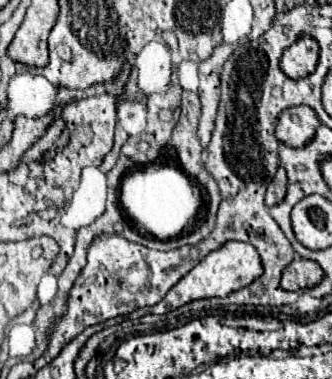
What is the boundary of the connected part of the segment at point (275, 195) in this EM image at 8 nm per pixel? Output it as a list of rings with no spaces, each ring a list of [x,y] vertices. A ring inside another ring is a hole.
[[[280,166],[276,170],[276,176],[272,178],[272,182],[266,188],[266,198],[264,198],[266,206],[274,206],[274,204],[282,202],[284,194],[286,194],[286,170]]]

